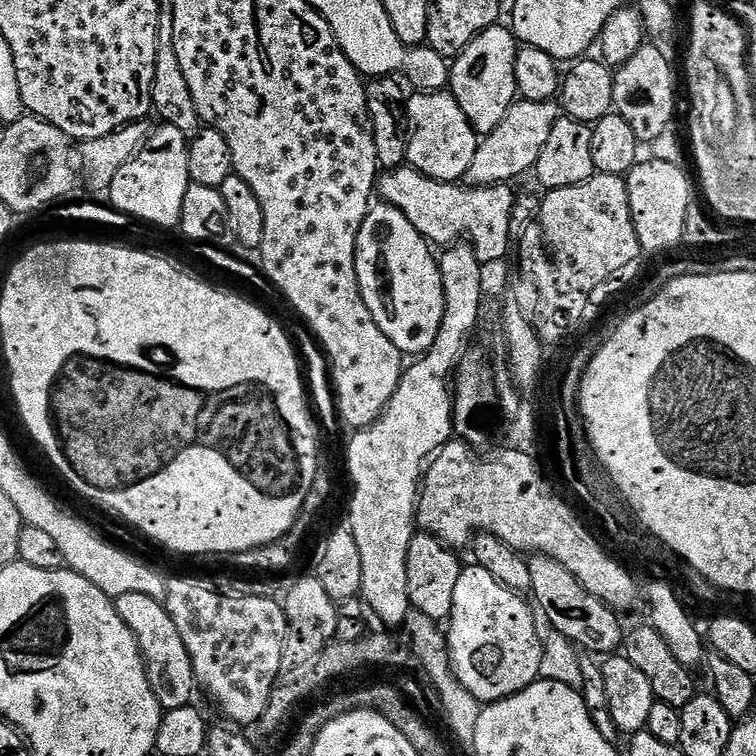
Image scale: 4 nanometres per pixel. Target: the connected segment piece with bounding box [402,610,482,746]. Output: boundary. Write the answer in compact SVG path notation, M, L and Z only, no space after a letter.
M413 610L406 614L402 625L402 636L414 654L419 671L421 673L424 671L432 679L432 684L436 687L437 694L440 695L440 708L444 711L444 716L448 719L453 734L465 746L471 745L482 705L452 673L452 665L448 662L448 637L445 629L434 618L426 618L426 614Z

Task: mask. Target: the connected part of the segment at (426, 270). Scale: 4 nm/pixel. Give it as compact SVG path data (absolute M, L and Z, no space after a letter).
M383 202L373 203L362 222L362 230L358 230L358 246L356 247L356 269L358 270L358 286L362 290L362 298L374 314L374 322L378 322L378 330L394 342L394 346L402 354L409 352L409 357L416 358L434 346L434 338L438 338L438 330L444 317L444 291L442 290L442 274L437 257L432 256L428 244L424 241L424 232L414 230L410 226L410 218L402 214L394 206Z

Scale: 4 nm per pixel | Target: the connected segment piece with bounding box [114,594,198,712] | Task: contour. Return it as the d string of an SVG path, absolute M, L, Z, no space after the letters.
M122 594L115 597L114 603L122 622L126 622L138 642L150 690L154 690L154 698L158 698L161 709L169 712L192 704L192 695L198 692L194 666L186 642L182 642L182 634L178 634L178 626L174 626L174 618L170 618L164 601L150 598L150 594Z

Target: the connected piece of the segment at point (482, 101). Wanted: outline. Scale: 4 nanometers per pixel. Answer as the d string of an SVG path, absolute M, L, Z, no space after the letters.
M497 22L491 28L482 30L482 34L474 37L450 64L451 94L458 102L458 106L462 106L462 114L466 114L470 126L477 134L492 132L494 126L498 126L498 122L502 122L502 118L506 118L506 110L510 110L510 106L515 104L518 99L516 79L514 78L518 41L512 35L511 27L504 25L503 28L502 25L503 23Z

